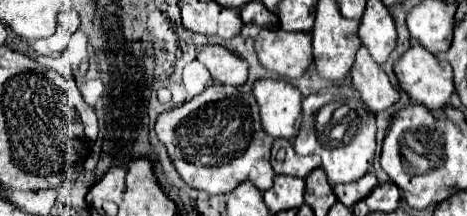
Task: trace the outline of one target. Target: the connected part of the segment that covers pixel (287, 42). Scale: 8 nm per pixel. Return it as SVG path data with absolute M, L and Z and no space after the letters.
M261 29L255 41L255 53L267 71L287 79L299 79L313 63L309 33Z

